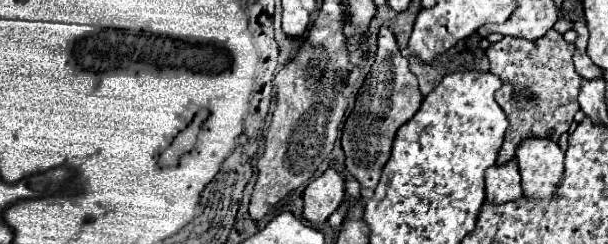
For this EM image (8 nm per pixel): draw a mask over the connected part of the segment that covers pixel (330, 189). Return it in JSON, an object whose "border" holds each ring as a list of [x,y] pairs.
{"border":[[[329,168],[321,178],[313,180],[303,192],[303,218],[311,224],[323,224],[341,204],[345,188],[339,172]]]}

